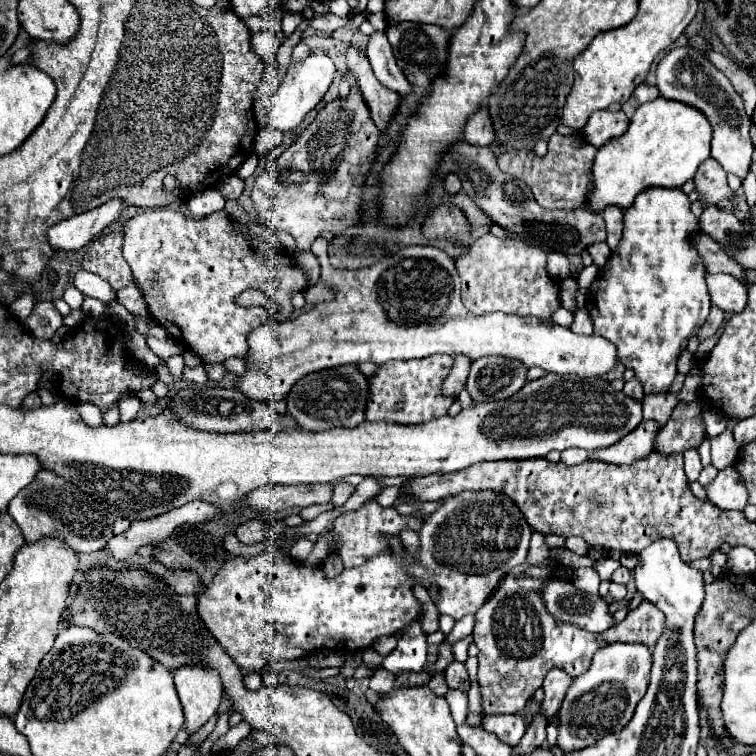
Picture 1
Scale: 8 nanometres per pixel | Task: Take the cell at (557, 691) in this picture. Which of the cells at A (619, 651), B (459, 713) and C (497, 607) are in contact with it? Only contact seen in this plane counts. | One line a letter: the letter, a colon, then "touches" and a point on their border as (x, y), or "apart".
A: touches (565, 695)
B: apart
C: touches (555, 668)

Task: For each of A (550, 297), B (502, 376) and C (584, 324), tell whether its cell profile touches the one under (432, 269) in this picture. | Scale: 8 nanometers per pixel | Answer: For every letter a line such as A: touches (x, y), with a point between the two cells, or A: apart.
A: touches (493, 311)
B: touches (503, 356)
C: touches (579, 333)

